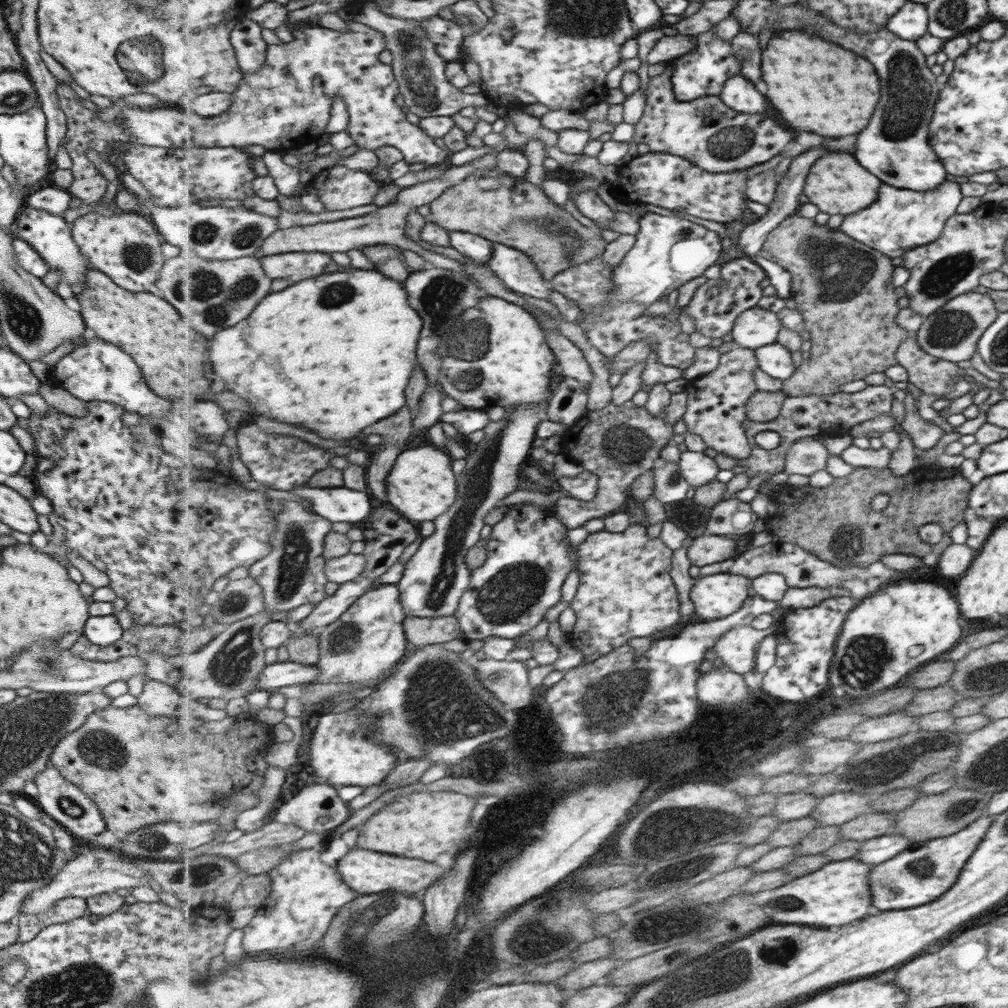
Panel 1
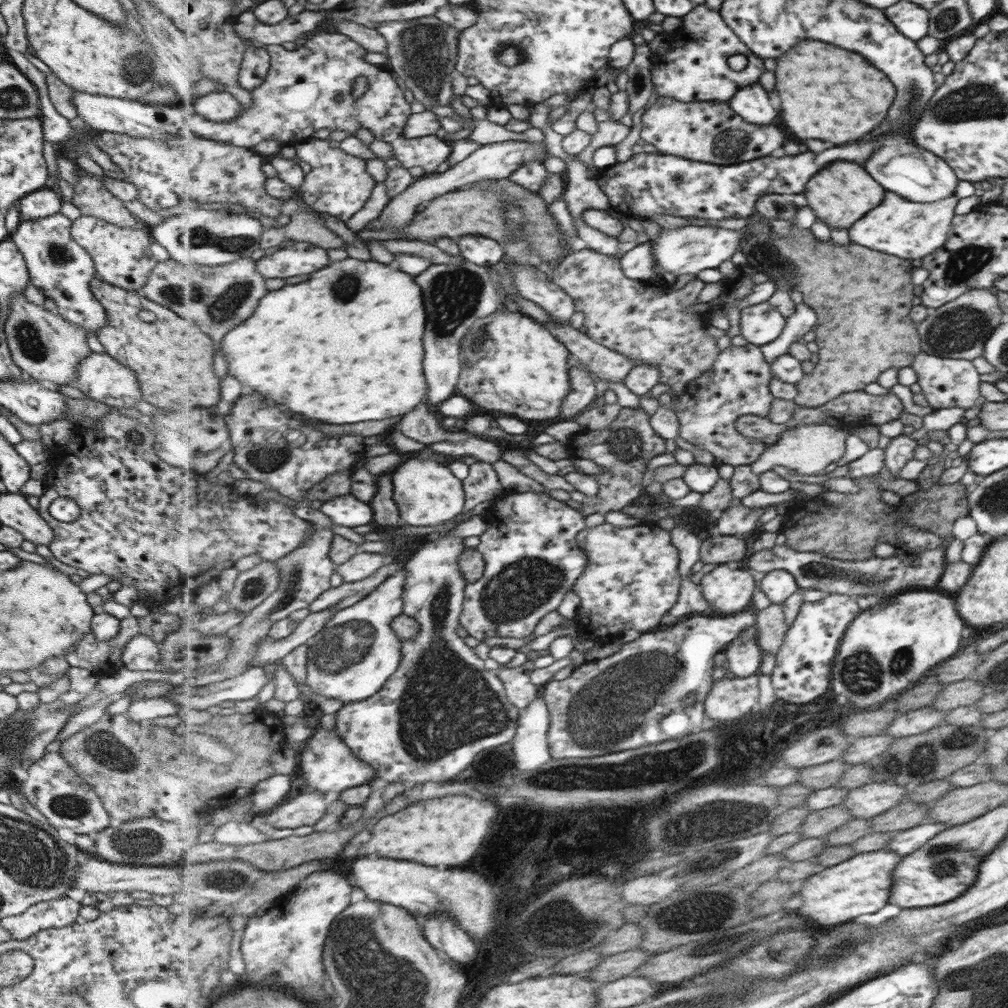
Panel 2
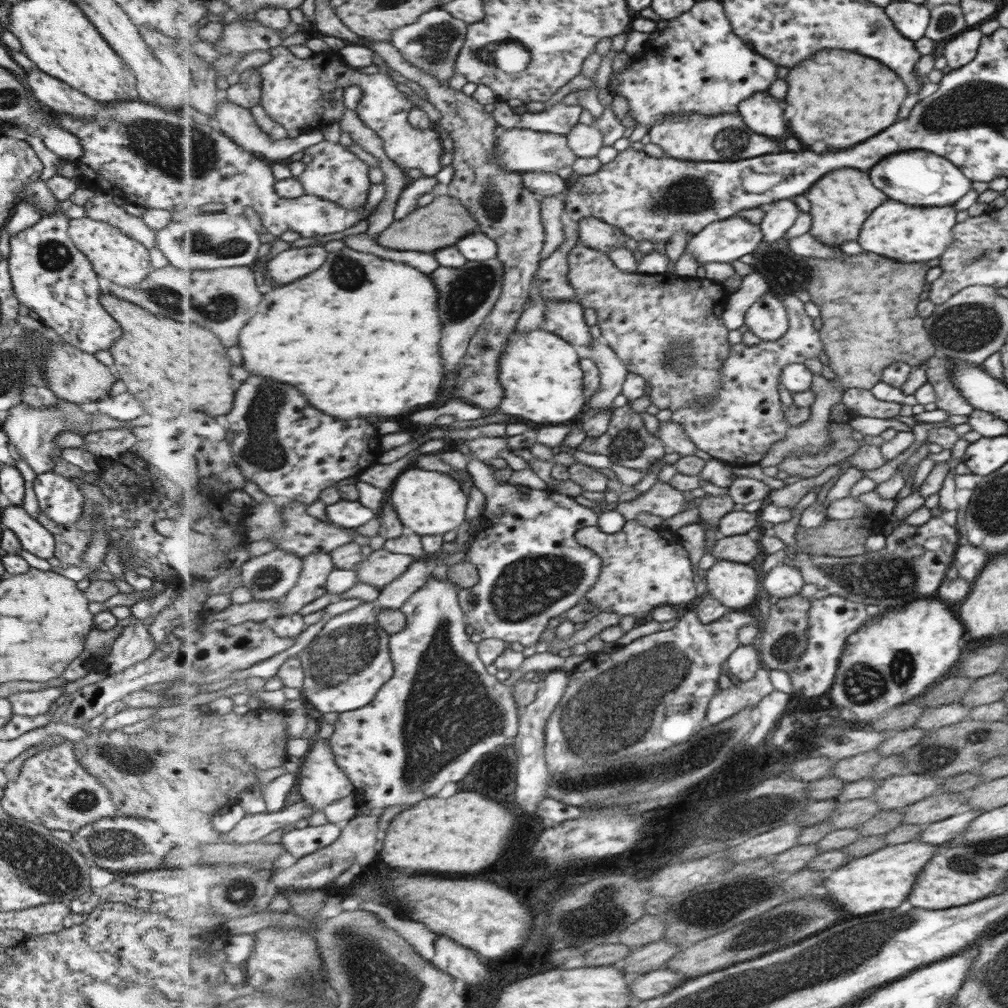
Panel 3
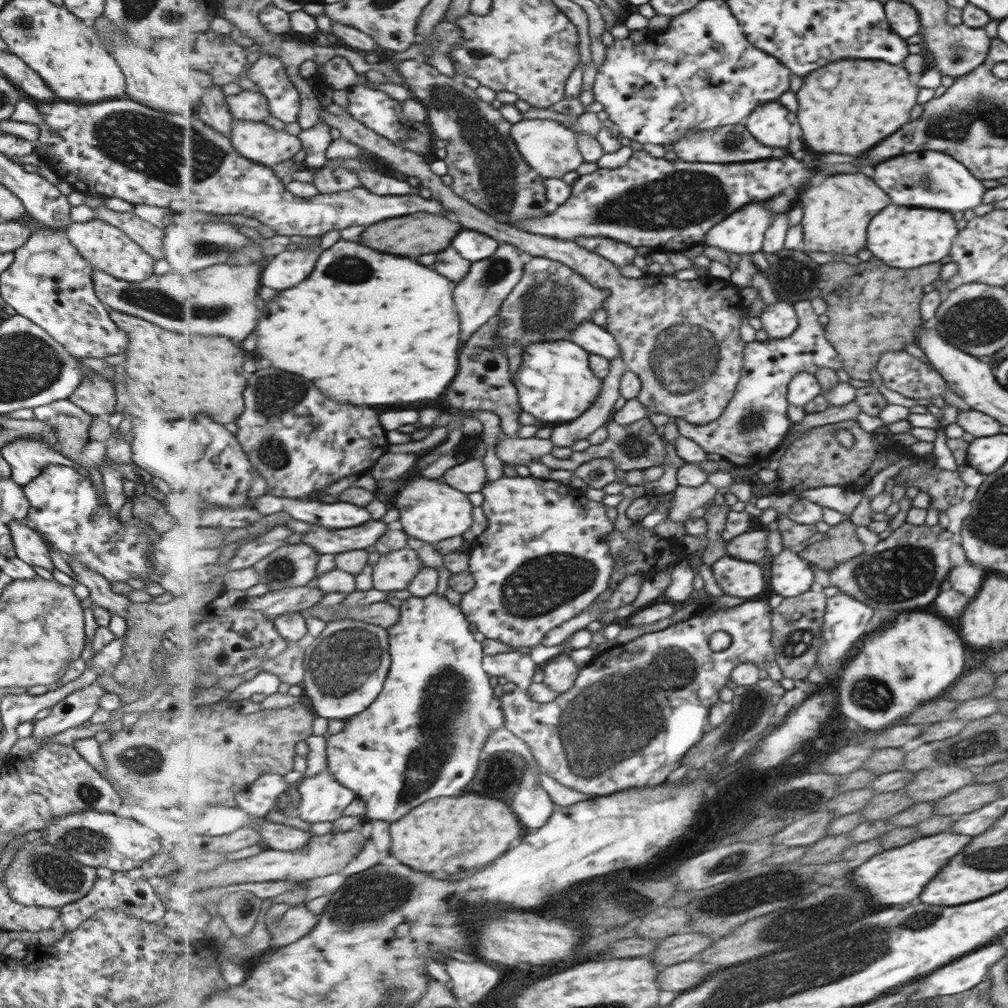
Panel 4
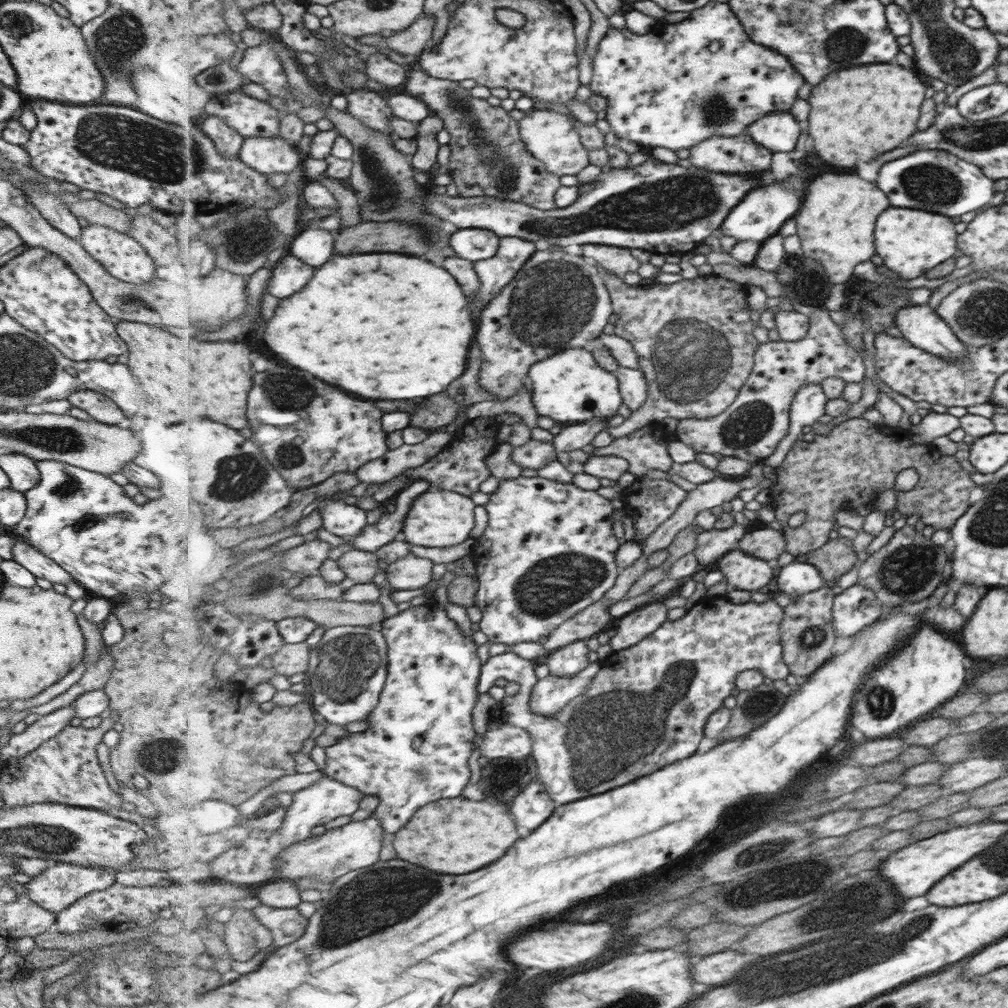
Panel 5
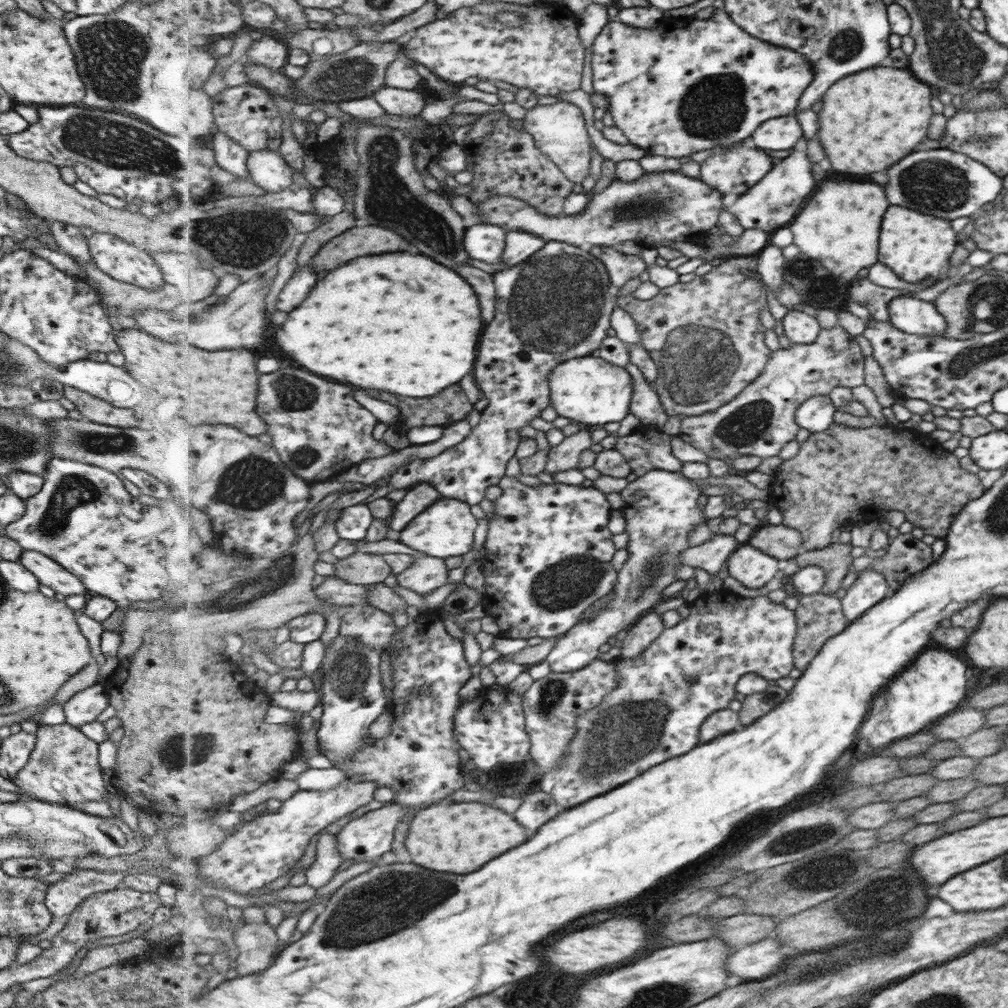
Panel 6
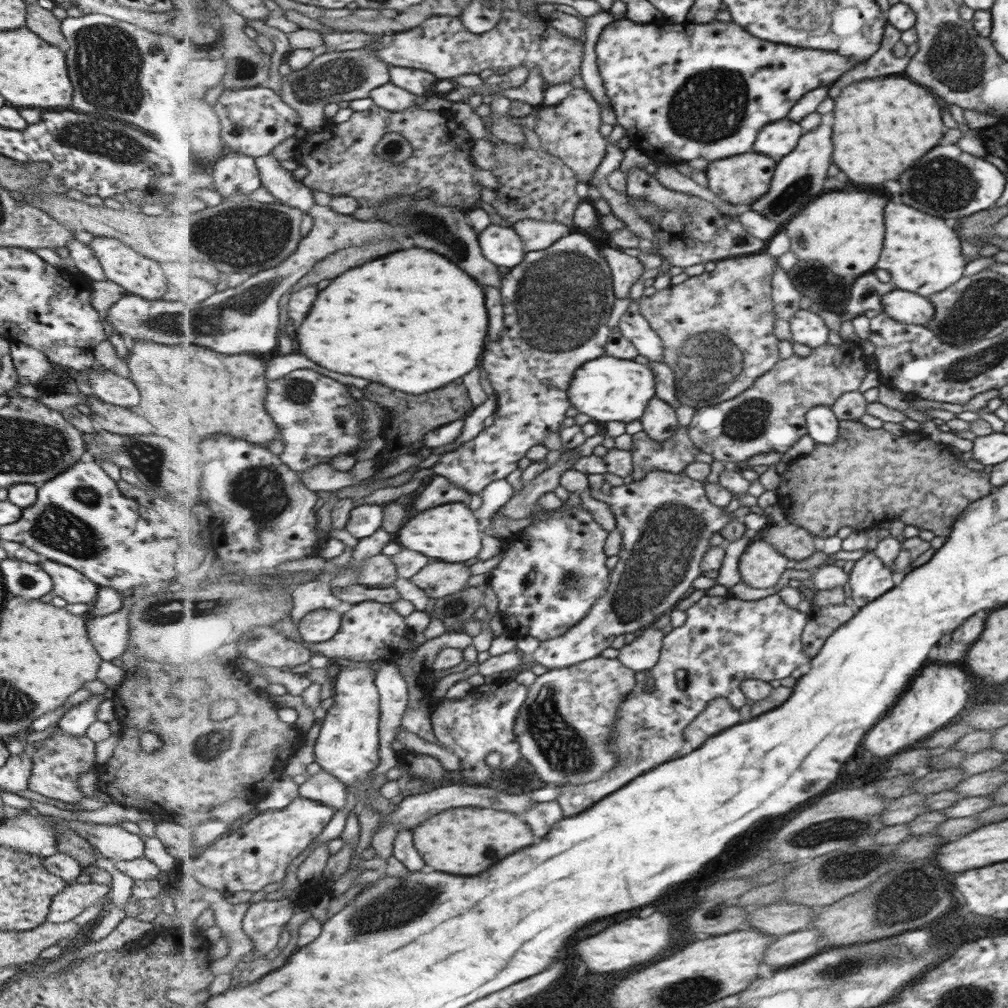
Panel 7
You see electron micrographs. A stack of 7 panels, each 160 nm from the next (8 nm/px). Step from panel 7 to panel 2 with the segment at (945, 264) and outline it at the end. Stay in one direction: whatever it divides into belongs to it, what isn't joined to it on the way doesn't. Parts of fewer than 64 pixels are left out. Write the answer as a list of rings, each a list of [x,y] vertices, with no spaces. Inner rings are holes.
[[[887,192],[887,200],[871,212],[871,216],[863,216],[855,228],[848,228],[849,240],[853,244],[863,244],[865,248],[875,248],[877,252],[899,257],[917,263],[925,255],[931,255],[941,248],[949,236],[953,224],[953,206],[957,198],[949,196],[939,202],[923,204],[923,202],[907,202],[893,192]]]

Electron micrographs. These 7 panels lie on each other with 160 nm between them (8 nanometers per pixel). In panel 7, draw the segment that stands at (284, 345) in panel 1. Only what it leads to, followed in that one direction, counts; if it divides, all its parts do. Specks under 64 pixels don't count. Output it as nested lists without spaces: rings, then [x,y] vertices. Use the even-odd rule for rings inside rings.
[[[411,248],[335,278],[319,292],[311,320],[297,330],[297,342],[301,354],[333,372],[425,394],[480,367],[487,332],[483,286],[449,258]]]

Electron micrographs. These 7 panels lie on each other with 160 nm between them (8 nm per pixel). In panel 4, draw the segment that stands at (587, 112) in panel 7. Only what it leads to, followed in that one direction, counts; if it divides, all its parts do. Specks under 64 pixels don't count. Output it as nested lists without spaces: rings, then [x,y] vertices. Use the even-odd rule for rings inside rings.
[[[525,119],[511,130],[523,158],[545,178],[563,178],[567,172],[577,170],[586,160],[579,148],[578,134],[567,125],[550,119]]]

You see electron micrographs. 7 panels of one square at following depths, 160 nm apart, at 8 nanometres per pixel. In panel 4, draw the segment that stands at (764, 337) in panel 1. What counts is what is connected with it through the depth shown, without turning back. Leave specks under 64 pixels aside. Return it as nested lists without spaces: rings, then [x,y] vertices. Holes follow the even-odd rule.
[[[784,301],[766,305],[759,317],[770,338],[789,338],[799,328],[798,312]]]

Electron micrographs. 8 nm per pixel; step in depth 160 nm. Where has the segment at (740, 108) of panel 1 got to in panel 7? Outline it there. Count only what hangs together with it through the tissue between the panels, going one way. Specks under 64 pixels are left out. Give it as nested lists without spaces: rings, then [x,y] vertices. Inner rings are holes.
[[[787,117],[772,123],[763,132],[759,132],[755,148],[757,152],[765,152],[767,156],[787,156],[789,152],[795,150],[801,136],[803,136],[801,124]]]

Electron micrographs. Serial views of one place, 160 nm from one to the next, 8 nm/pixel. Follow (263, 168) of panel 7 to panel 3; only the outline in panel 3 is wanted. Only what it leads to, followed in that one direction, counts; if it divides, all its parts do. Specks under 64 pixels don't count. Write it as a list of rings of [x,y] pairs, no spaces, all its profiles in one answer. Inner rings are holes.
[[[225,99],[225,102],[221,102],[219,112],[216,113],[215,119],[217,120],[219,130],[233,139],[239,146],[259,157],[263,156],[273,162],[287,163],[293,154],[304,152],[306,148],[316,146],[325,141],[323,132],[319,130],[302,131],[295,139],[287,137],[281,140],[271,139],[271,137],[259,127],[256,118],[252,115],[250,110],[239,106],[239,104],[233,104],[233,102],[229,102],[227,99]]]

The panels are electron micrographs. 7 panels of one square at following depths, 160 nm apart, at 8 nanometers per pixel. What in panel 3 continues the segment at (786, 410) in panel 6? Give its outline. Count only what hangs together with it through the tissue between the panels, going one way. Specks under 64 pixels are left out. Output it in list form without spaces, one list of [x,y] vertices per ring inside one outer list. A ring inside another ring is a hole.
[[[788,296],[782,301],[789,312],[789,332],[775,341],[760,341],[752,346],[735,345],[726,360],[722,383],[714,401],[702,407],[682,408],[671,415],[671,420],[684,426],[699,449],[733,466],[760,464],[771,447],[786,438],[791,424],[779,396],[779,378],[783,368],[787,364],[805,363],[807,359],[823,354],[827,356],[822,333],[815,329],[813,317],[807,314],[806,303],[797,296]]]

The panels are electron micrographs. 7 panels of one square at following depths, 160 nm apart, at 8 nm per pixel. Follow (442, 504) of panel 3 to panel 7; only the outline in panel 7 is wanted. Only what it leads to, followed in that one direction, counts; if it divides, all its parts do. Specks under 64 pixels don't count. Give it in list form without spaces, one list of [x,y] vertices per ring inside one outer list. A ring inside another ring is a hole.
[[[458,502],[444,504],[421,512],[397,533],[396,541],[406,549],[425,552],[427,557],[432,560],[463,563],[479,556],[481,540],[483,540],[484,535],[474,510],[468,507],[467,502]]]

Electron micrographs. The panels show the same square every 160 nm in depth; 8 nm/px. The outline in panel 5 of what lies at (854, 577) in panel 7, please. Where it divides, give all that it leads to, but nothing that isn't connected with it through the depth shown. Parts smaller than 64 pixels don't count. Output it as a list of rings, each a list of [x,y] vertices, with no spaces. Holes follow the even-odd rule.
[[[853,585],[835,597],[834,629],[838,636],[857,635],[863,628],[875,623],[881,605],[875,593]]]

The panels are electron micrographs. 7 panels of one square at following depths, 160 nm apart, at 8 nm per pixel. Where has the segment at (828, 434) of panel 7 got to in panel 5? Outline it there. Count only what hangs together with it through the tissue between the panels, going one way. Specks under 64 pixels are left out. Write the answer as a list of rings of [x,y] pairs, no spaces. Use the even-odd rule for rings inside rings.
[[[806,384],[801,391],[795,395],[791,402],[791,412],[789,412],[789,434],[777,444],[777,450],[762,461],[763,465],[777,468],[785,459],[792,445],[800,436],[810,428],[815,422],[826,414],[826,406],[830,398],[825,394],[824,388],[820,384]]]

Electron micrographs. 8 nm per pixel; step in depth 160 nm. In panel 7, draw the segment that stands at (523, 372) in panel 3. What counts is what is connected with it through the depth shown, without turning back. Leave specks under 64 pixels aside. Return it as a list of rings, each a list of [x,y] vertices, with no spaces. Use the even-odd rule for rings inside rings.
[[[603,355],[598,359],[585,363],[575,372],[573,384],[569,388],[570,400],[579,413],[590,416],[598,423],[633,422],[640,420],[652,398],[657,396],[657,376],[654,369],[647,364],[639,364],[633,360],[623,360],[619,357]]]

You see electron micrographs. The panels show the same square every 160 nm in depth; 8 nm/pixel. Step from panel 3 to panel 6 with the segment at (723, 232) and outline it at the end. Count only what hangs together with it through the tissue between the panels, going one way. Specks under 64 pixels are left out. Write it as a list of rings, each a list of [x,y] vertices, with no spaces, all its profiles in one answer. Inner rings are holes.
[[[793,152],[793,156],[771,170],[765,180],[750,188],[747,194],[740,196],[726,211],[736,217],[743,229],[762,228],[765,232],[774,232],[782,226],[785,227],[785,224],[790,224],[797,218],[797,212],[811,196],[811,192],[817,190],[817,180],[813,178],[813,172],[809,168],[813,168],[809,156],[805,152]]]

